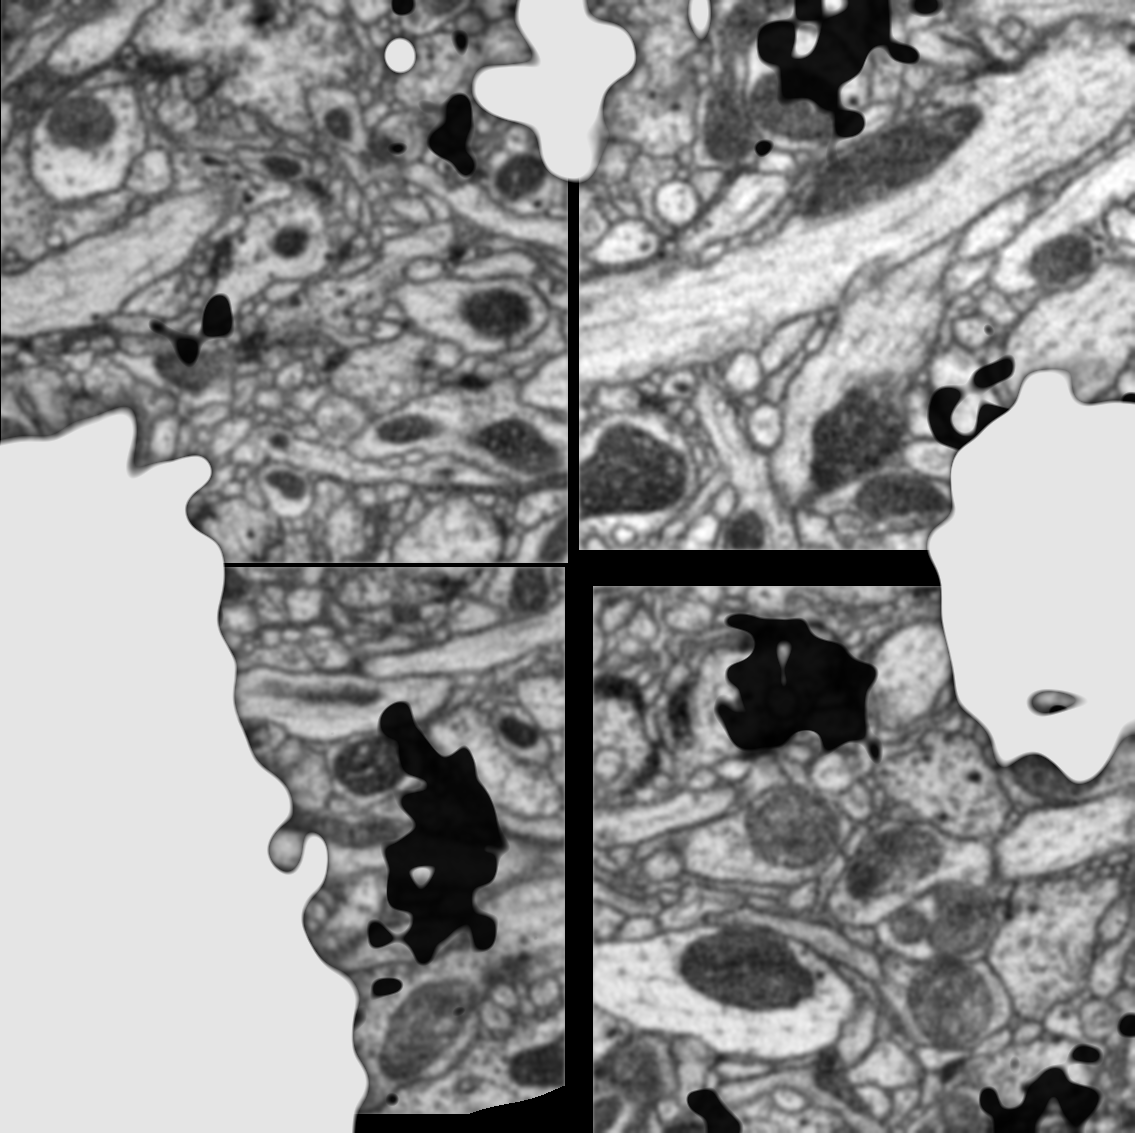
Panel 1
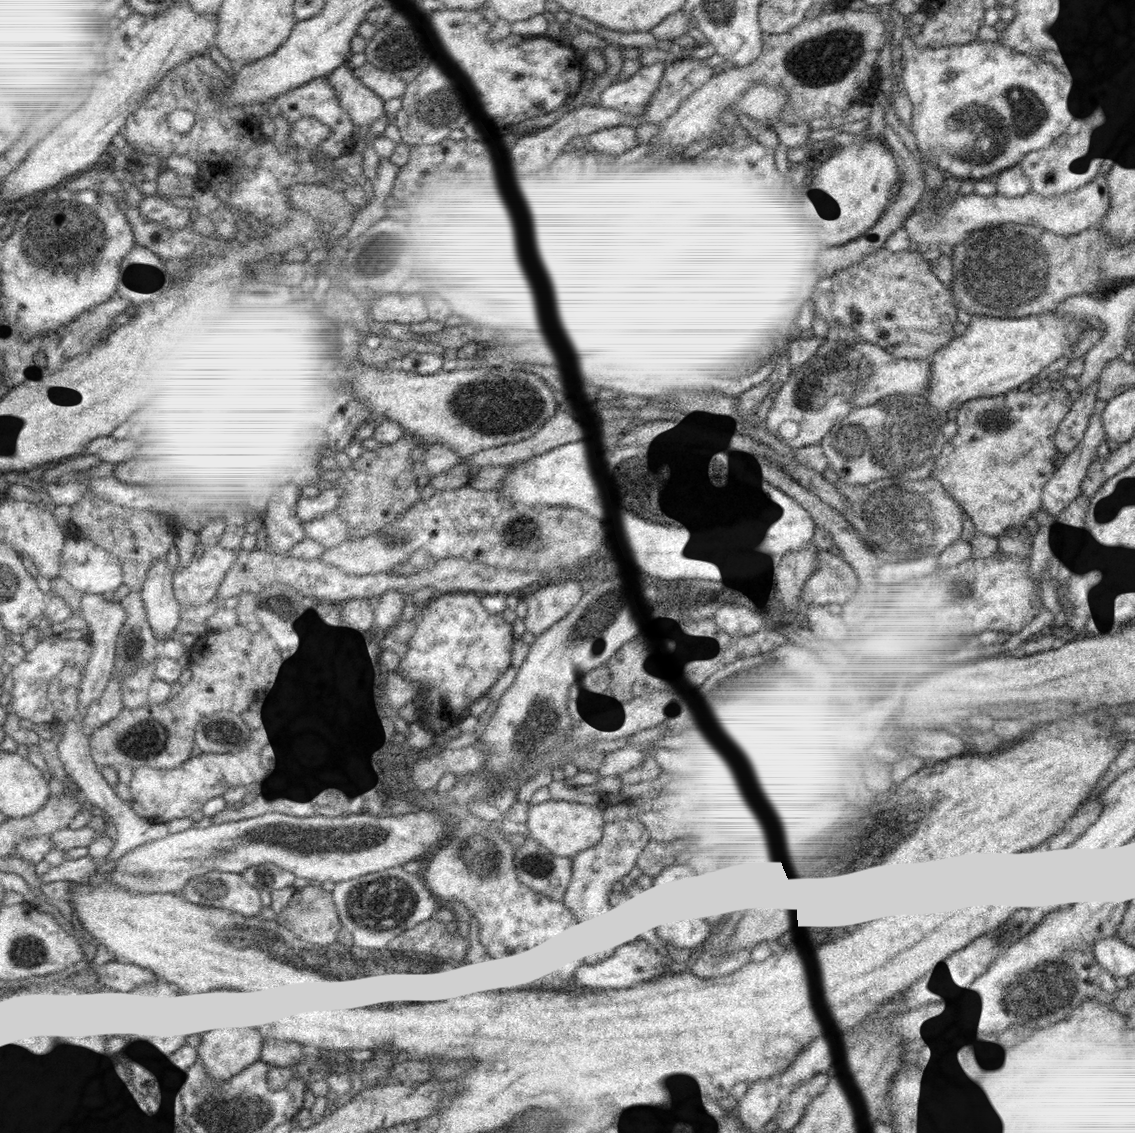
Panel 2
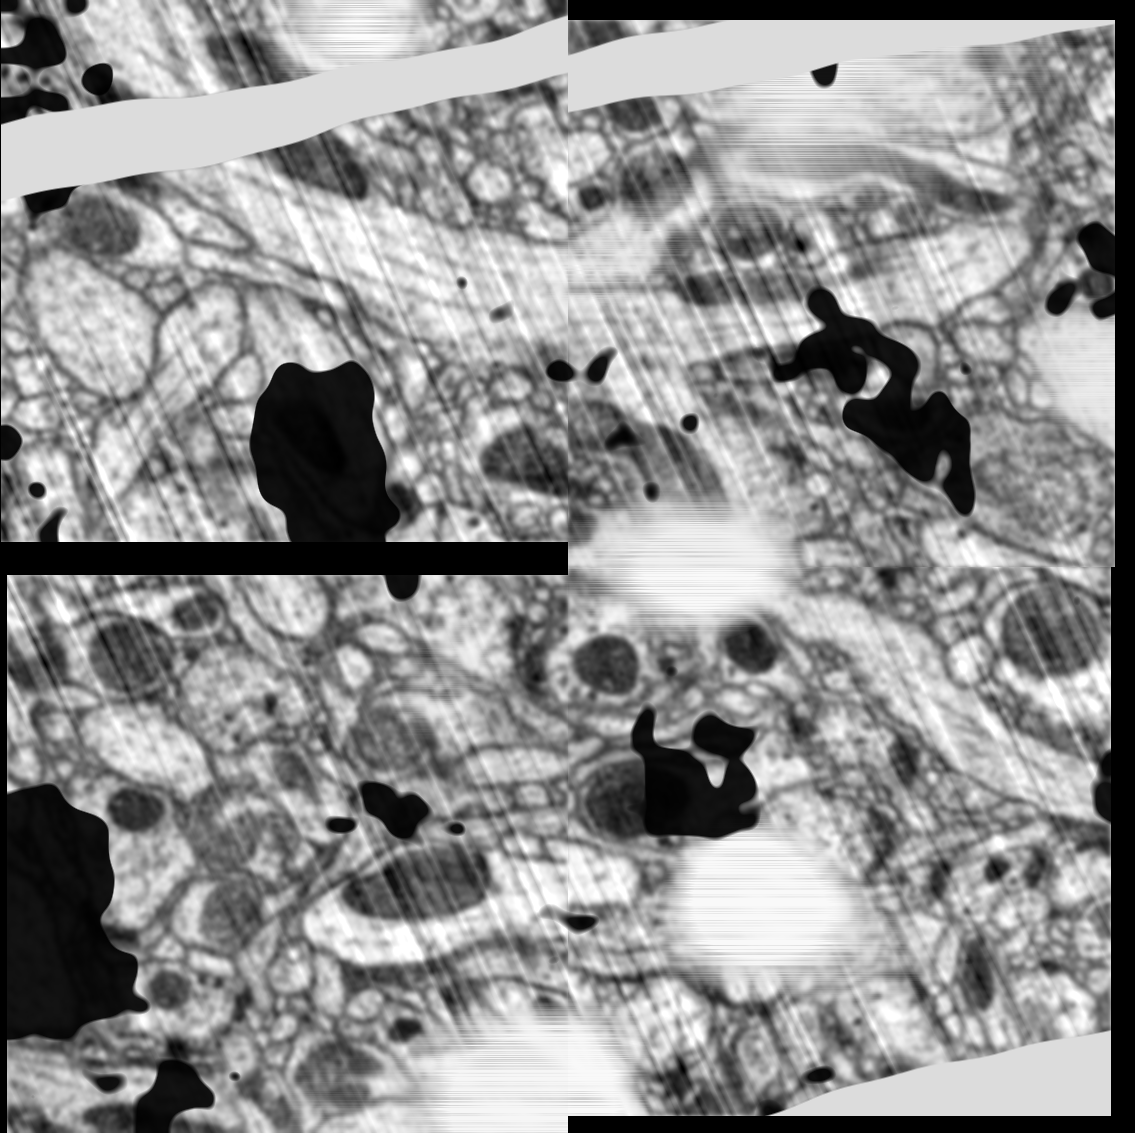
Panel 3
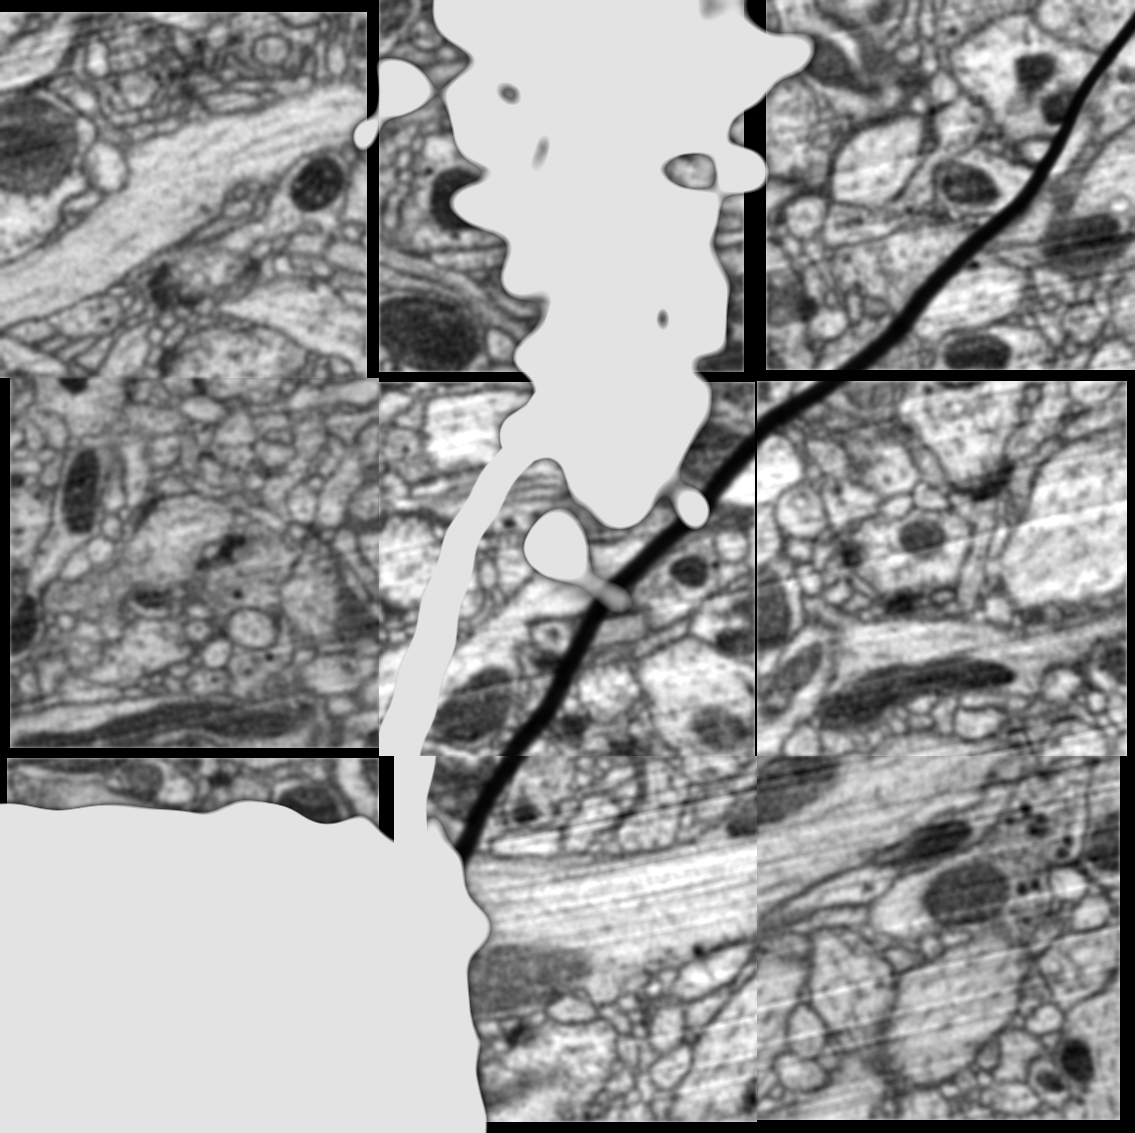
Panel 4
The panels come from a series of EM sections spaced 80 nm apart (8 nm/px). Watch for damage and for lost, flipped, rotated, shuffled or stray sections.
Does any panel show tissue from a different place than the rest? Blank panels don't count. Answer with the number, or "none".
none

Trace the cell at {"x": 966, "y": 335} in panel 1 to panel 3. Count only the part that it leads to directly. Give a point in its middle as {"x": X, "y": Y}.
{"x": 163, "y": 297}

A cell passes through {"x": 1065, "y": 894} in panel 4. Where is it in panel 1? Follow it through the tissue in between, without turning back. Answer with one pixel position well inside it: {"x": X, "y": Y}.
{"x": 1123, "y": 225}

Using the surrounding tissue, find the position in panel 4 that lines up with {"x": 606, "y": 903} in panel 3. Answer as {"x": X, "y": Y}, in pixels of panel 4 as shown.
{"x": 463, "y": 452}

